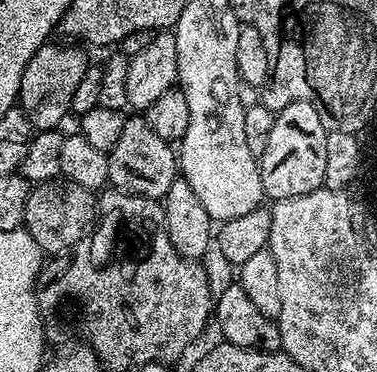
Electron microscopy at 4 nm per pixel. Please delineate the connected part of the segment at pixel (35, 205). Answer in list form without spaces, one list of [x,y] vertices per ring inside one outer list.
[[[68,180],[57,186],[56,181],[34,185],[29,192],[23,228],[46,255],[72,251],[82,238],[90,233],[99,214],[94,191]]]

